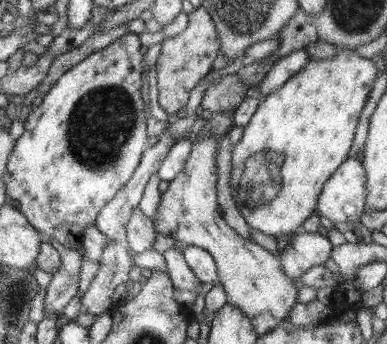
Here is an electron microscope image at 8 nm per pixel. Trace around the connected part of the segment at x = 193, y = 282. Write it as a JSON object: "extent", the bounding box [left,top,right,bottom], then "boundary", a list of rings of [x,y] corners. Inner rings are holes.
{"extent":[163,247,203,296],"boundary":[[[174,247],[166,250],[163,253],[165,262],[167,263],[167,275],[171,278],[171,282],[175,289],[180,290],[186,294],[190,291],[197,296],[203,288],[202,282],[193,274],[189,266],[185,263],[182,251]]]}

